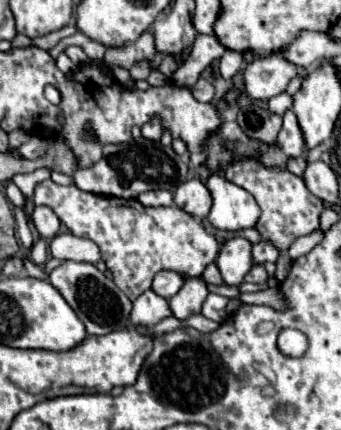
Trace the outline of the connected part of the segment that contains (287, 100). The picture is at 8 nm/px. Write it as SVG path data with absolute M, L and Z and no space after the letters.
M284 92L284 94L278 94L276 98L272 98L268 104L270 104L270 110L272 110L272 112L282 114L282 112L286 112L286 110L292 106L292 98Z

